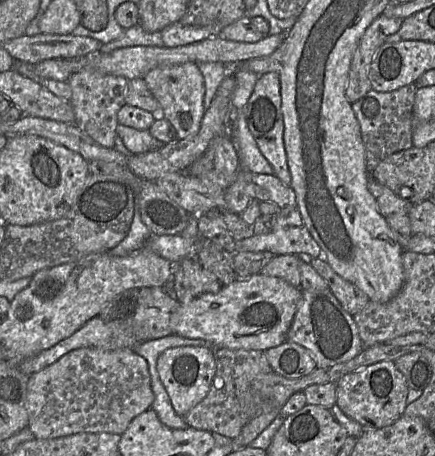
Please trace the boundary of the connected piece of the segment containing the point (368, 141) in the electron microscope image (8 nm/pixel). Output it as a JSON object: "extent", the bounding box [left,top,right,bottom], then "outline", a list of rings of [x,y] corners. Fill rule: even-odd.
{"extent":[351,83,417,173],"outline":[[[414,83],[392,92],[370,90],[351,103],[359,122],[361,139],[365,148],[366,169],[370,173],[387,156],[413,147],[413,106],[417,87]]]}

